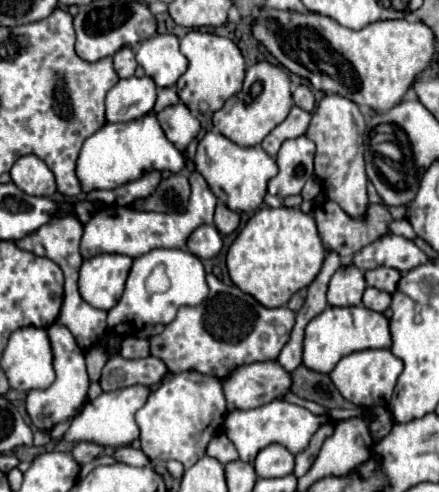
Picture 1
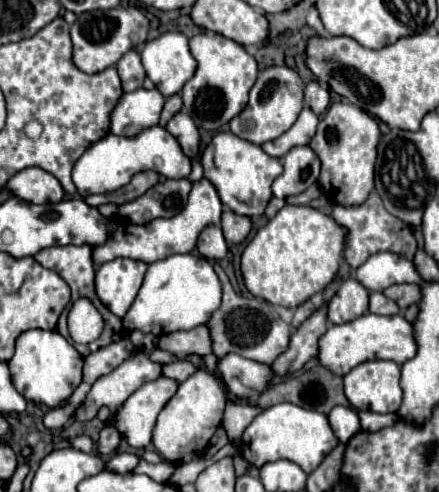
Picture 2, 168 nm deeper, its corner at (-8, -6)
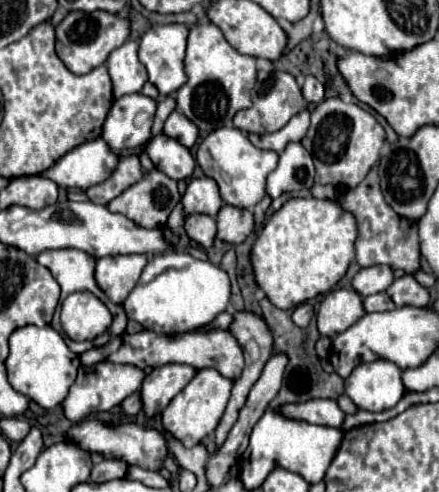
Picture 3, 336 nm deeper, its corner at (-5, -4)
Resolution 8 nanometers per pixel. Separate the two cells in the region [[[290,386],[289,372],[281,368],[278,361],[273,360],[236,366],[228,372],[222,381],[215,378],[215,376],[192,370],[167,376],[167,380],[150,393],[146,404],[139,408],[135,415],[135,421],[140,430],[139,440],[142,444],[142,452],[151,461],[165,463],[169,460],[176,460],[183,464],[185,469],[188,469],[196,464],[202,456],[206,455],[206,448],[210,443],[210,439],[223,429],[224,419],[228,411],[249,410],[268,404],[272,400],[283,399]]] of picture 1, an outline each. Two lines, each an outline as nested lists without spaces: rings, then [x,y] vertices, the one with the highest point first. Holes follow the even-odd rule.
[[[269,360],[236,366],[221,384],[227,410],[249,410],[283,399],[289,391],[291,379],[278,361]]]
[[[192,370],[167,376],[167,380],[150,393],[146,404],[139,408],[135,415],[135,421],[140,430],[139,440],[142,444],[142,452],[151,461],[165,463],[169,460],[176,460],[183,464],[185,469],[188,469],[206,455],[210,439],[223,429],[228,411],[226,397],[219,378]]]

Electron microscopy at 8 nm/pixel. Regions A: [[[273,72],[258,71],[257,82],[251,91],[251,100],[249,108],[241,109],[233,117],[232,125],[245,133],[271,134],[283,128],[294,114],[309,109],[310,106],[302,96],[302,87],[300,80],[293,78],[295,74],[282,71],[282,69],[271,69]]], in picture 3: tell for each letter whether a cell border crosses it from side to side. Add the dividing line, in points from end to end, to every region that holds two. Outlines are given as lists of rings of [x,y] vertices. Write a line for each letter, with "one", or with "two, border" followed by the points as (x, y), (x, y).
A: one

